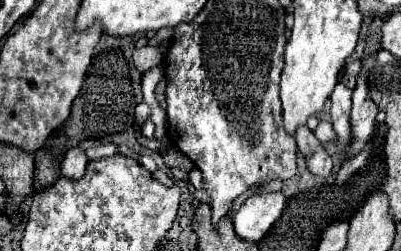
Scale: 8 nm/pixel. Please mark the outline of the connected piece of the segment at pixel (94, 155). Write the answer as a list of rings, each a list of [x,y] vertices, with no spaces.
[[[108,143],[108,145],[100,145],[100,147],[92,147],[86,151],[88,159],[104,159],[104,157],[112,157],[118,153],[118,147],[114,143]]]

